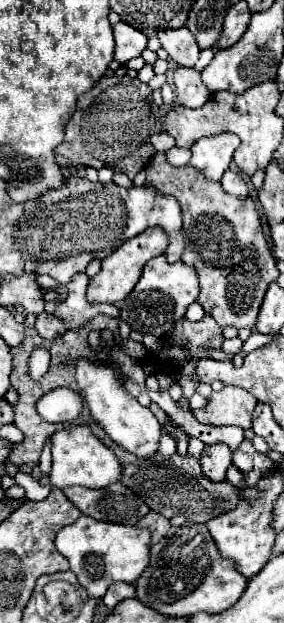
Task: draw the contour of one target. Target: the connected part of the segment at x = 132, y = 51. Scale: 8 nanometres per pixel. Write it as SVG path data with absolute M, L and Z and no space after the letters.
M118 21L114 25L114 39L116 39L114 59L120 61L122 65L126 65L130 59L142 55L142 51L148 45L148 37L124 21Z

